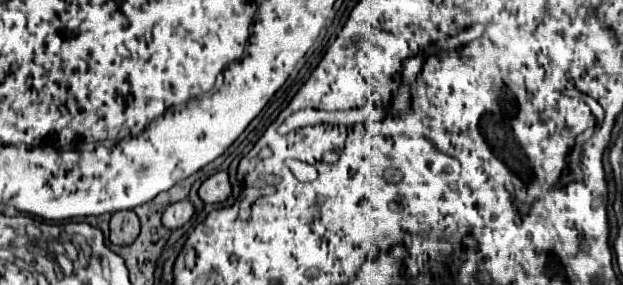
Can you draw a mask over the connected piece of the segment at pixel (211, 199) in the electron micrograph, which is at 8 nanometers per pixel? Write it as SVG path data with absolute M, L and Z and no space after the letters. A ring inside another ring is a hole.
M218 171L212 177L208 177L200 189L198 189L198 197L204 203L220 203L230 195L230 181L228 181L228 173L226 171Z

